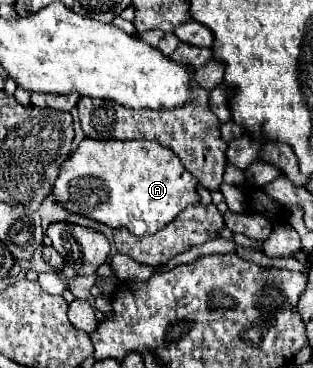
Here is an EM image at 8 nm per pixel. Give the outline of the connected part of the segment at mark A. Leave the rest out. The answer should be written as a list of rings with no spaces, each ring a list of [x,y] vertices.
[[[85,138],[77,150],[61,164],[59,176],[51,188],[51,196],[57,204],[61,204],[67,212],[97,220],[111,228],[127,228],[135,236],[153,234],[165,228],[185,206],[199,204],[197,194],[197,180],[185,172],[179,158],[163,148],[161,144],[153,144],[147,140],[131,140],[131,142],[117,142],[117,140],[89,140]]]

